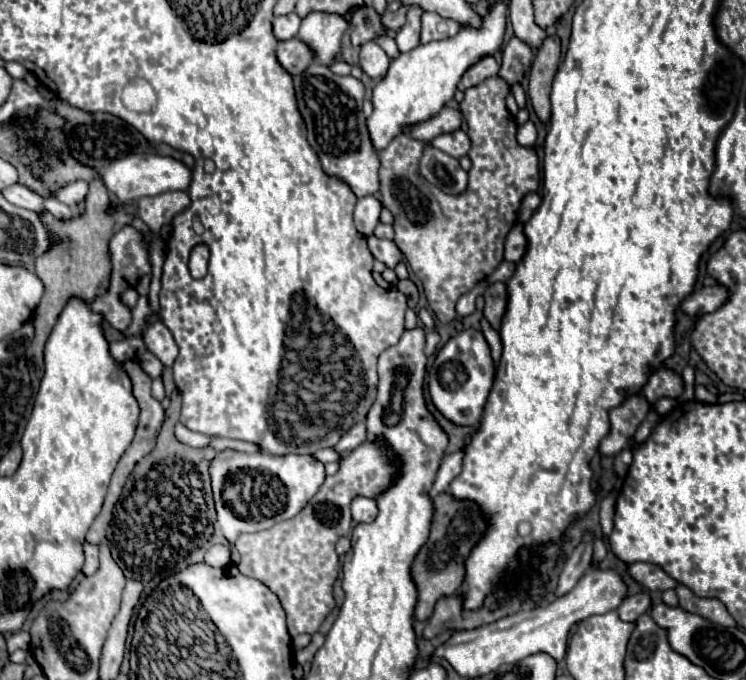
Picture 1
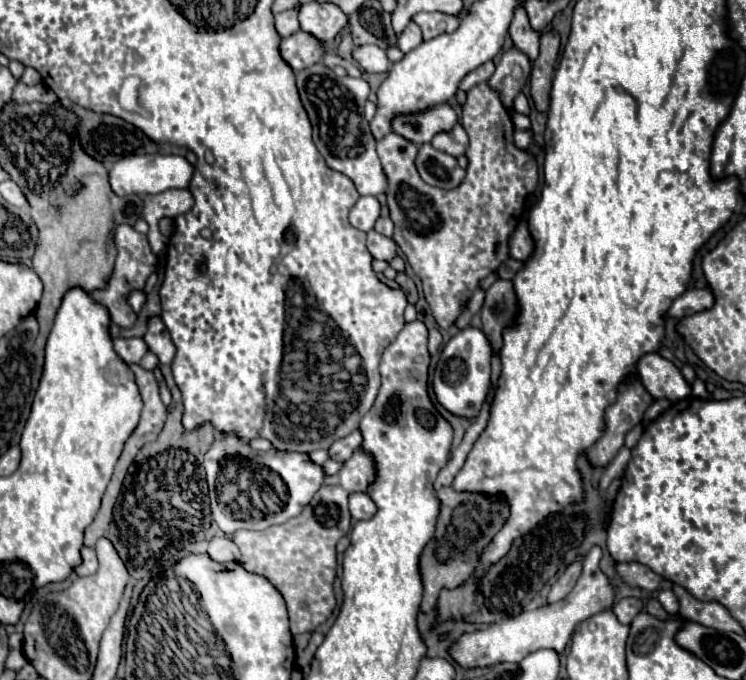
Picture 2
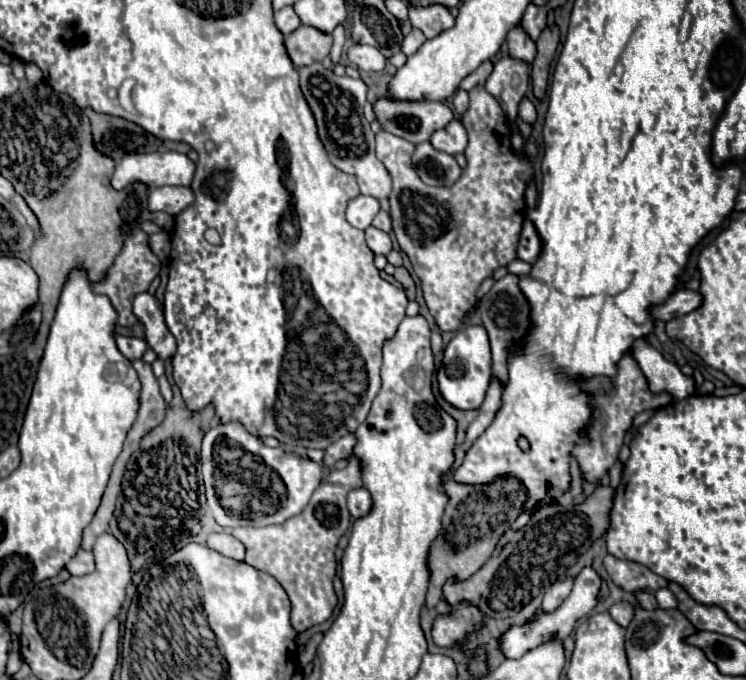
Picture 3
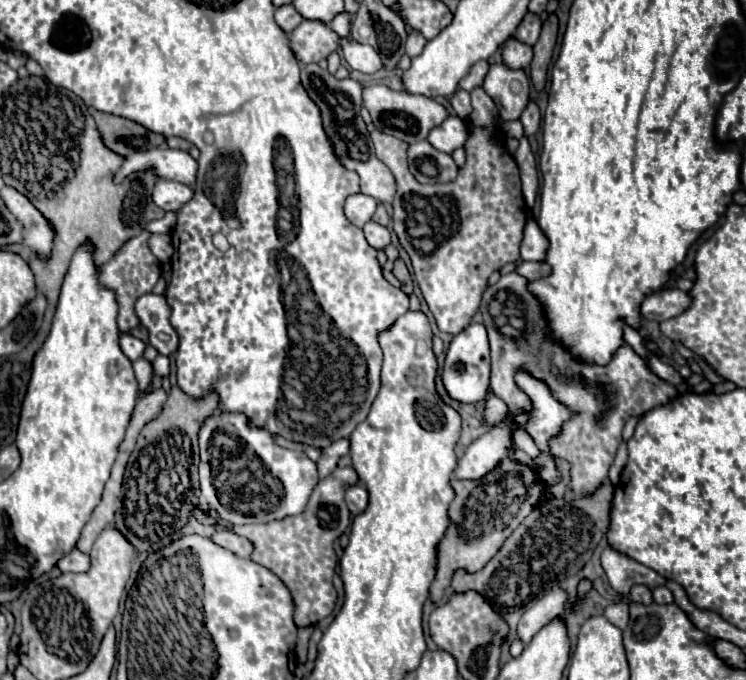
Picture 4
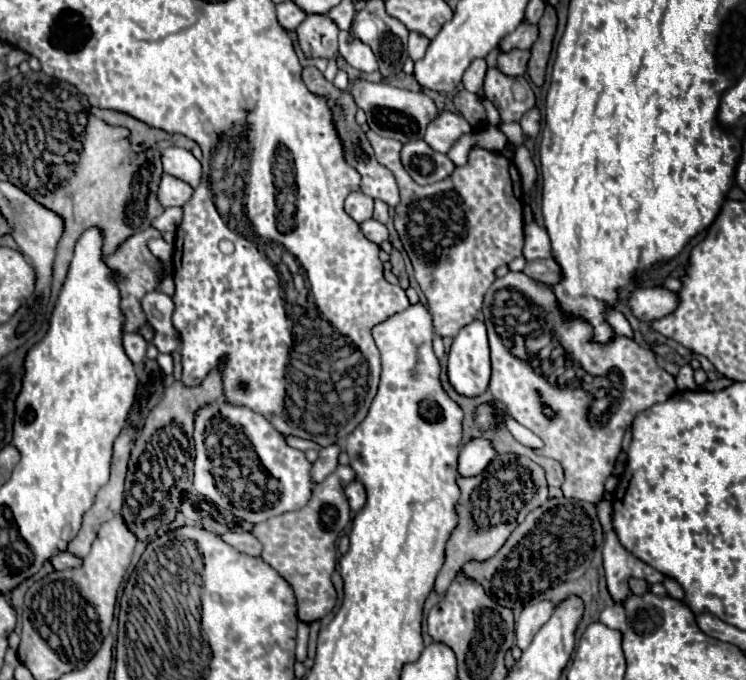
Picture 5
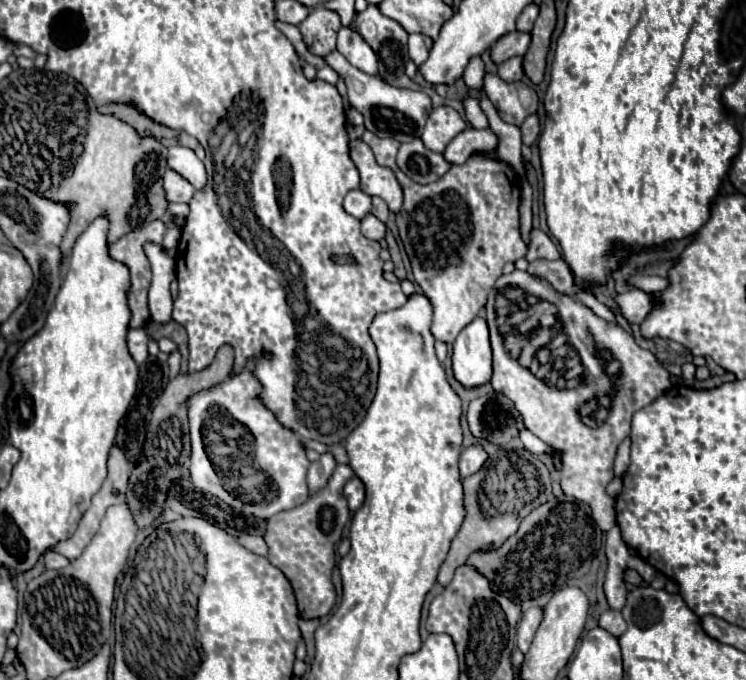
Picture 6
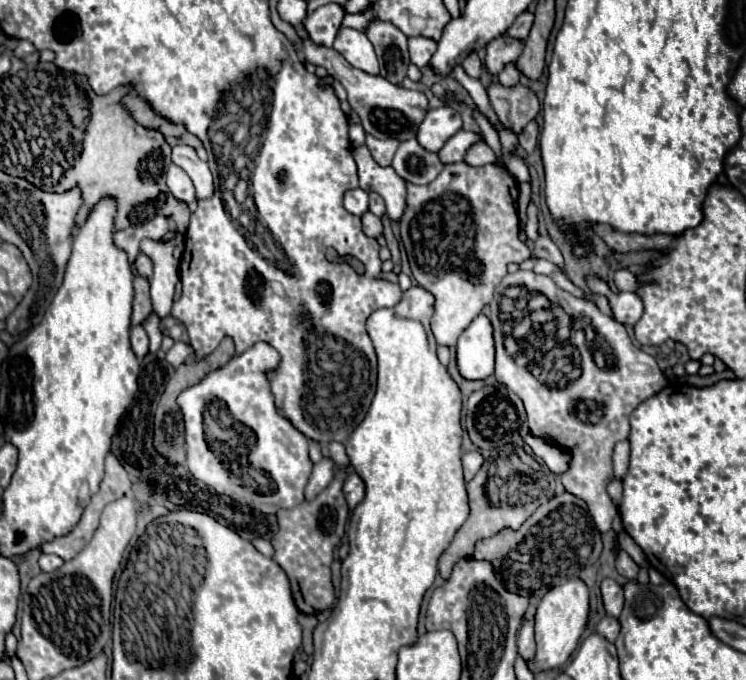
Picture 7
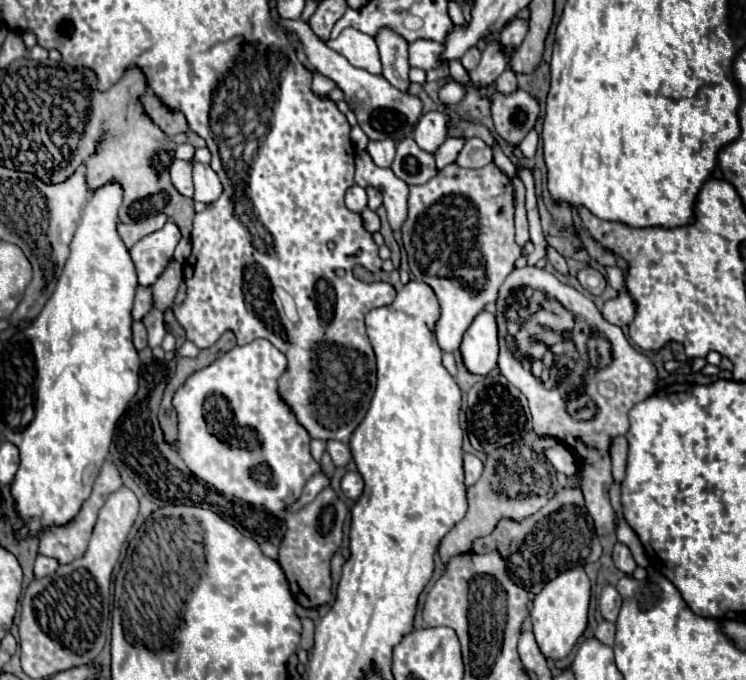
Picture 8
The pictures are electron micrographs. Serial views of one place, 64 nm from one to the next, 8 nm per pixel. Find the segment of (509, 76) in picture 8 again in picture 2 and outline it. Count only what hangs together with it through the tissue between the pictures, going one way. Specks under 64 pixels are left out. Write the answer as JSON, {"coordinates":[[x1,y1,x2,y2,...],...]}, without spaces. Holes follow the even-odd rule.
{"coordinates":[[524,2,518,4,516,10,514,10,514,18,512,18,512,24,510,24,510,36,514,40,514,46,518,46,522,52,526,52,530,60,536,60,542,32,536,32,530,26]]}

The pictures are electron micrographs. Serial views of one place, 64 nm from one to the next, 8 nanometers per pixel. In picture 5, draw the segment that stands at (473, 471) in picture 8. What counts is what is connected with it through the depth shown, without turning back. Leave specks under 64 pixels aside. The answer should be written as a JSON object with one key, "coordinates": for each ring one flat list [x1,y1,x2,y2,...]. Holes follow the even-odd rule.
{"coordinates":[[488,438,470,440,458,458,458,474,460,476,478,476,484,468,494,460,496,448]]}

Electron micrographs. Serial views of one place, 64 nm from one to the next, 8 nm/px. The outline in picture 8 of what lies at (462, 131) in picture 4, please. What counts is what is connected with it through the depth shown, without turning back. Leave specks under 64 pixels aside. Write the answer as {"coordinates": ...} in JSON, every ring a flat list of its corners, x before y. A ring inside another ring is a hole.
{"coordinates":[[426,112,414,128,416,144,426,152,436,152,448,138,450,116,446,112]]}

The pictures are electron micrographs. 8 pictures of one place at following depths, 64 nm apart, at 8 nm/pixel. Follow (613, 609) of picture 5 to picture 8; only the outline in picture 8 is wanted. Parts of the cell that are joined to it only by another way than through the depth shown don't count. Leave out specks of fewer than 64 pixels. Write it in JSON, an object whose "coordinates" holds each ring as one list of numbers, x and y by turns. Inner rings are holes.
{"coordinates":[[602,620,600,624,598,624,598,628,596,628,596,634,594,634,600,642,604,642,604,644,608,644,608,646,612,646,614,644,614,636,616,636,616,626,612,624,612,622,606,622,606,620]]}

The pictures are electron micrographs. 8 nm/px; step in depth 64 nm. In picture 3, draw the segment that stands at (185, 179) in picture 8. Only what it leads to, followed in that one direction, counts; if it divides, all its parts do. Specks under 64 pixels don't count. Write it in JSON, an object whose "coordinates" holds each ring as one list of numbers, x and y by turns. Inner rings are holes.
{"coordinates":[[152,188,148,194,150,212,166,212,170,216,176,216,192,204,194,194,190,188]]}

